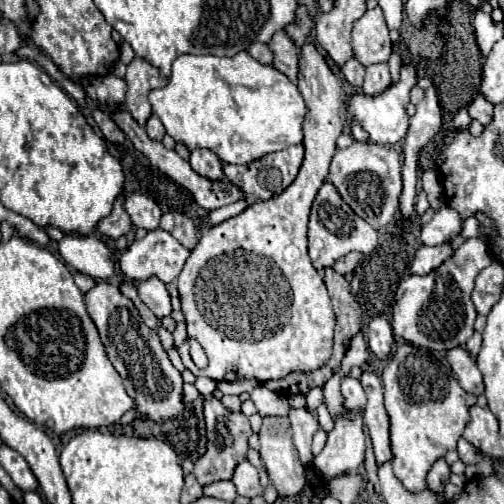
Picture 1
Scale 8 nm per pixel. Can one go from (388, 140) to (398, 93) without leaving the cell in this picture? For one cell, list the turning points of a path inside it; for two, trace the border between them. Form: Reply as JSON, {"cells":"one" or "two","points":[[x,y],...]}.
{"cells":"one","points":[[392,117]]}

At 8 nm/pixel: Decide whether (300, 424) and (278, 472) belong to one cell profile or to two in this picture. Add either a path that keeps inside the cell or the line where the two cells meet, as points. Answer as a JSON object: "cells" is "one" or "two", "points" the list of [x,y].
{"cells":"two","points":[[288,417],[290,418],[291,423],[293,444],[295,445],[295,448],[297,448],[298,450],[301,462],[304,464],[304,467],[308,469]]}

